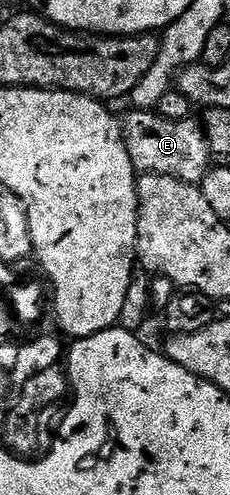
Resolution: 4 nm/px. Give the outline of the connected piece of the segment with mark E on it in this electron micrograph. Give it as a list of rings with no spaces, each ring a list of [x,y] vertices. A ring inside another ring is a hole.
[[[129,110],[120,126],[134,169],[141,174],[179,178],[179,182],[200,185],[211,167],[211,157],[205,129],[195,121],[168,120],[153,110]]]

